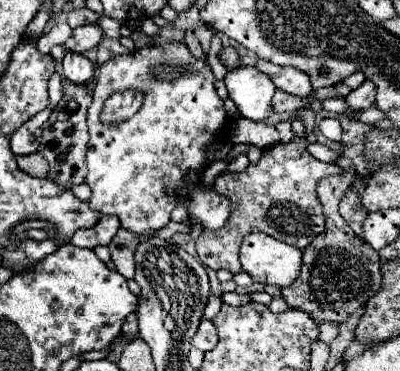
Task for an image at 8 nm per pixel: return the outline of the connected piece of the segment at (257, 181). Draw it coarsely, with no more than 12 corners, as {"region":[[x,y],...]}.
{"region":[[297,136],[217,176],[231,220],[203,230],[207,268],[241,272],[243,236],[301,250],[325,232],[315,190],[343,168]]}

